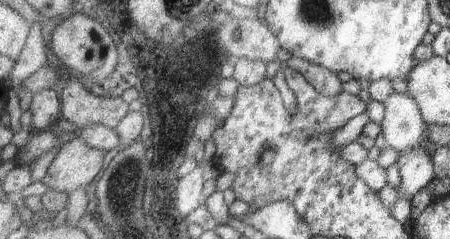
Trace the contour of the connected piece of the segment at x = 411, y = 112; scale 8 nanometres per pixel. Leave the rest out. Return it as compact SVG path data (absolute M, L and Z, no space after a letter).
M393 92L383 104L385 114L381 126L387 147L400 154L425 144L428 124L413 96L408 92Z

